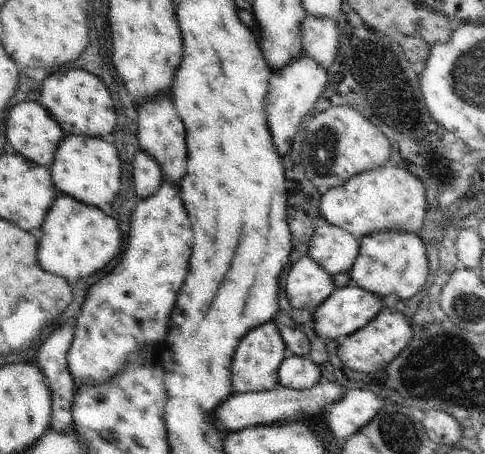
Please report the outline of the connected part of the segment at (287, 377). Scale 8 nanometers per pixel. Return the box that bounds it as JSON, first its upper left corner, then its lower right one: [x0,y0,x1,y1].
[278,354,322,390]

